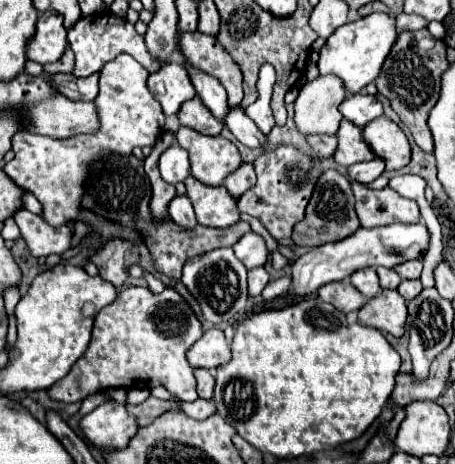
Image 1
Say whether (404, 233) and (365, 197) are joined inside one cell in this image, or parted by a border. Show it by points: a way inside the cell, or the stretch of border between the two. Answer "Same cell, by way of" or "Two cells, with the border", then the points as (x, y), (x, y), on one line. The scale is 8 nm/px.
Two cells, with the border (361, 227), (370, 229), (382, 226), (389, 226), (395, 223), (416, 223), (421, 221)

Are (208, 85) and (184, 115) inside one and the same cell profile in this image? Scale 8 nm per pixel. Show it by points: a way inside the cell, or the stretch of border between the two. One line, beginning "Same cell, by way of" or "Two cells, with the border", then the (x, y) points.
Two cells, with the border (197, 95), (201, 98), (201, 101), (212, 111), (212, 114), (218, 120), (220, 120), (220, 122), (224, 123)

